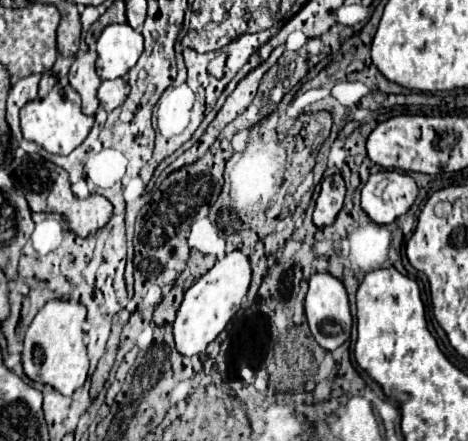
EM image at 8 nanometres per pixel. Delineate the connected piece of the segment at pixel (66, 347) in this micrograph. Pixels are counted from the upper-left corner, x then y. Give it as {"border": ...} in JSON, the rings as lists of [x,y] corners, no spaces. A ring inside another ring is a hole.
{"border":[[[51,300],[47,302],[25,334],[23,348],[23,370],[33,382],[43,382],[53,386],[57,392],[69,396],[77,388],[83,386],[89,370],[89,360],[85,352],[85,334],[83,334],[85,306],[73,304],[67,300]]]}

